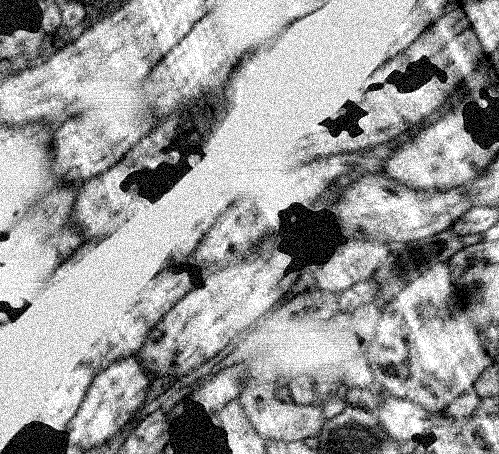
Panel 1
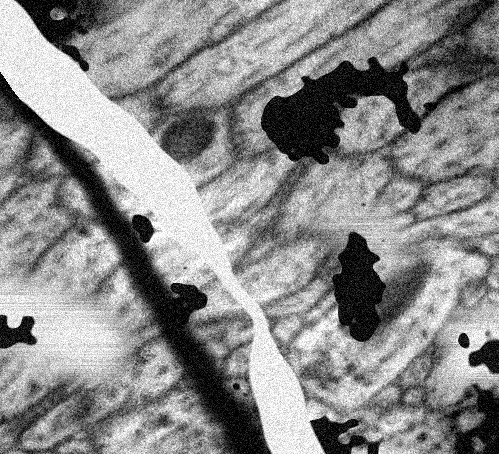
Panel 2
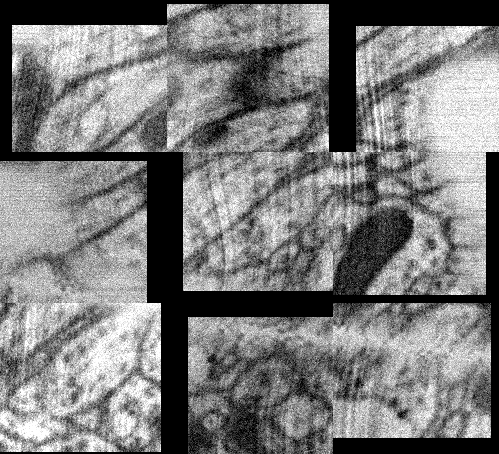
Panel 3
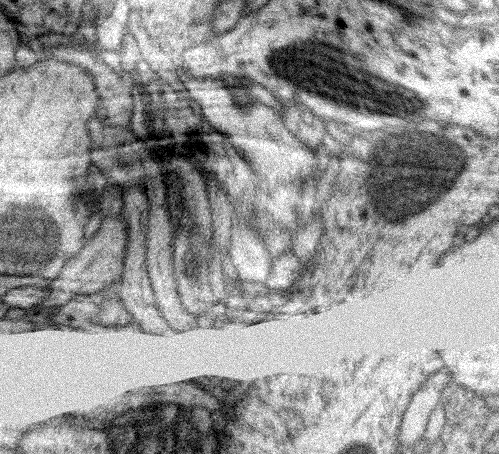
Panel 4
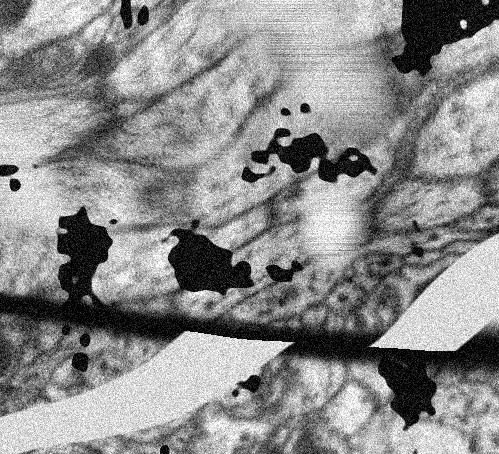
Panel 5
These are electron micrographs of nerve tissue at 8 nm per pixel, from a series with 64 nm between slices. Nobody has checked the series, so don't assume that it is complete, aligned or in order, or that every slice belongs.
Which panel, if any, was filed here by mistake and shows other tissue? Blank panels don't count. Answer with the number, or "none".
4

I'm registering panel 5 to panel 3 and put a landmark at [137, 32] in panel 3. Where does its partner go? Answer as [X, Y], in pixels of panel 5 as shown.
[198, 45]

